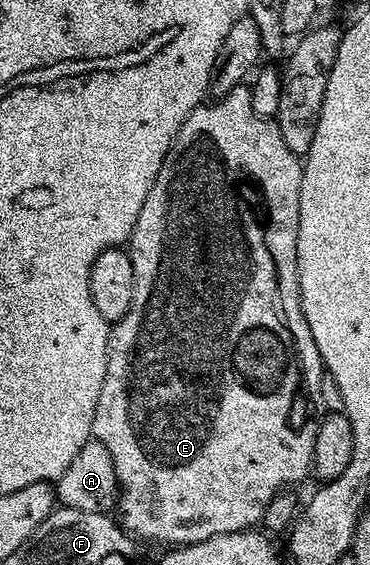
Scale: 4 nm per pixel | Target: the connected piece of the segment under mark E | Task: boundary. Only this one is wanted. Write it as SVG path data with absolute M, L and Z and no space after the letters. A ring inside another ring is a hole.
M243 84L232 88L222 98L216 98L207 101L205 104L196 107L184 120L148 196L144 200L144 208L140 208L140 216L136 216L134 230L130 233L128 243L128 253L132 260L132 272L134 273L134 299L132 308L118 322L113 323L110 328L110 339L108 340L108 356L106 357L106 375L104 384L100 388L100 400L96 400L96 412L92 420L90 433L93 441L104 444L108 448L108 456L112 456L112 464L116 468L116 480L118 481L118 501L116 503L116 518L123 530L137 539L147 538L150 542L167 542L165 545L170 548L180 546L191 546L197 542L208 540L212 536L220 536L228 532L240 532L257 527L264 516L264 508L277 494L283 493L287 488L294 488L297 482L302 482L312 474L314 465L314 449L316 448L316 432L320 432L320 424L324 417L324 407L322 405L322 393L320 392L320 380L324 373L322 357L316 348L316 344L307 337L308 331L303 325L301 316L302 303L298 297L297 289L290 288L285 294L278 286L291 285L291 275L295 273L298 265L298 225L300 224L300 188L302 187L303 163L299 155L293 154L284 144L284 136L280 136L280 128L277 121L261 118L252 108L252 96L250 95L250 86Z

